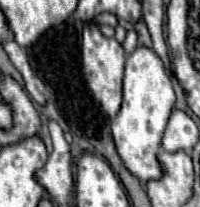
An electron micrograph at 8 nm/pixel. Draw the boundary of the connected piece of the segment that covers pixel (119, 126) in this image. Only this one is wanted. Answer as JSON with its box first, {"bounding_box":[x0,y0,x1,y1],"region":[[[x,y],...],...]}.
{"bounding_box":[110,46,176,186],"region":[[[140,46],[126,58],[124,70],[124,98],[118,116],[112,120],[110,130],[116,142],[118,156],[122,158],[124,166],[146,186],[150,180],[162,178],[162,166],[156,158],[162,142],[164,128],[168,124],[170,112],[174,108],[176,94],[172,86],[172,78],[164,72],[162,60],[156,56],[154,50]]]}

